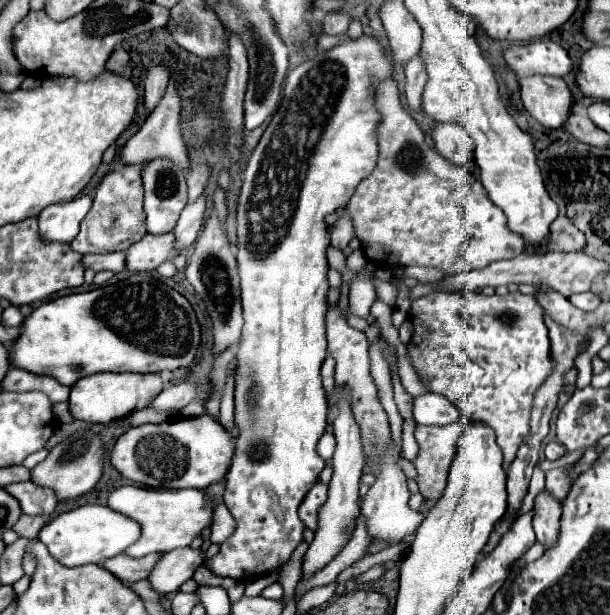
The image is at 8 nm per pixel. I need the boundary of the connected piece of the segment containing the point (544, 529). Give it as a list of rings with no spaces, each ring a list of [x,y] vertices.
[[[544,491],[534,501],[536,515],[534,515],[534,533],[536,539],[544,545],[544,549],[552,549],[560,537],[560,503],[546,495]]]

